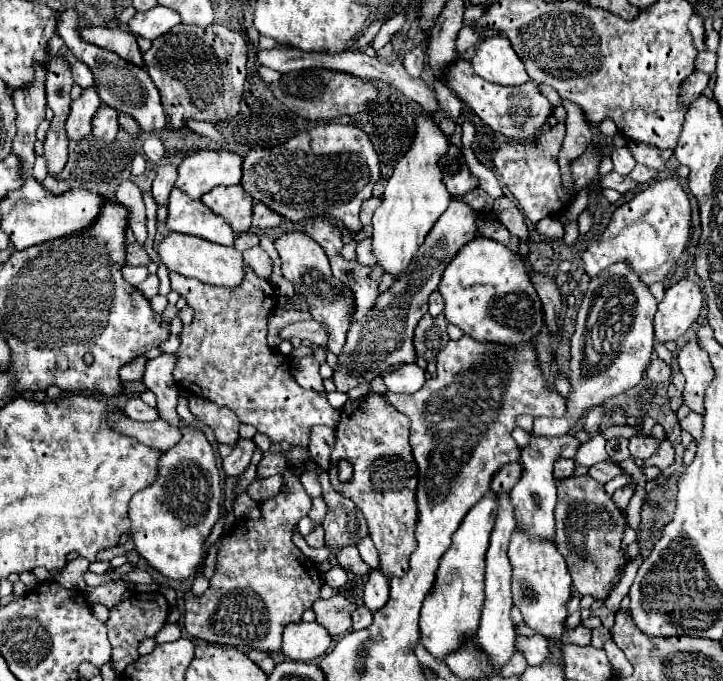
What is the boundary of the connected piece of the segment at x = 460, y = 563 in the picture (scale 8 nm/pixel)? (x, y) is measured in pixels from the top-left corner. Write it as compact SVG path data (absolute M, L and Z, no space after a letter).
M495 494L481 498L463 518L459 530L453 534L451 548L443 554L437 570L437 580L433 584L431 596L421 608L421 644L439 660L445 660L465 638L475 636L479 626L479 612L483 608L483 556L487 552L489 536L497 518L499 502Z

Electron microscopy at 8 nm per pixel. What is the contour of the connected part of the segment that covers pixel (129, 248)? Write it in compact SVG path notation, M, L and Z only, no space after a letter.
M127 228L125 232L125 264L127 266L147 266L151 262L147 250L143 244L139 244L131 232L131 228Z

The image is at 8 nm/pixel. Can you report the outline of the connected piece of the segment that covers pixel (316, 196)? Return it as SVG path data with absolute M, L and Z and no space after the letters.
M329 122L297 134L285 144L249 150L243 156L243 176L239 186L253 200L263 202L289 222L317 216L335 218L357 236L363 230L363 224L359 222L361 202L371 196L379 176L379 156L369 136L355 126Z

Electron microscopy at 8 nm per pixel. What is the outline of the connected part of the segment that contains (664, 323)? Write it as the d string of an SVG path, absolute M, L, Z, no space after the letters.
M687 278L667 288L665 298L659 302L657 314L653 320L655 340L661 344L679 340L697 320L701 302L703 302L703 296L699 286L695 282L689 282Z

